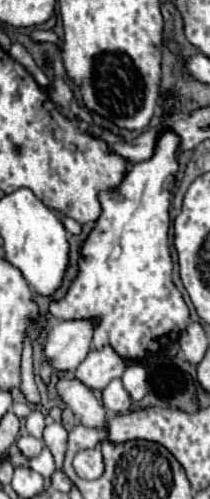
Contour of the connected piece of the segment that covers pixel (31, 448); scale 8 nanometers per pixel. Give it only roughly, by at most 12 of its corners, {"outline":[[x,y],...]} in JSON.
{"outline":[[21,436],[19,450],[25,456],[37,456],[43,444],[37,438]]}

